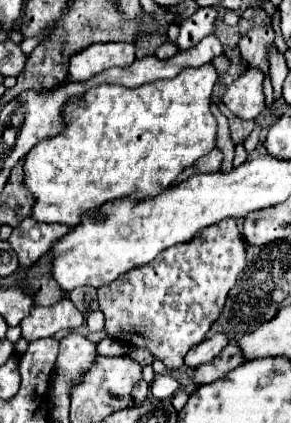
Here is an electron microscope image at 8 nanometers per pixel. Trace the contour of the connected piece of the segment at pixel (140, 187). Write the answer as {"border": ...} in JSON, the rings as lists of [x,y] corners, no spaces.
{"border":[[[206,63],[202,67],[186,67],[182,69],[176,77],[172,79],[160,79],[160,81],[152,81],[152,83],[144,83],[140,87],[124,87],[124,85],[98,85],[88,89],[84,95],[80,97],[70,97],[62,109],[62,121],[64,121],[64,129],[60,131],[60,135],[50,137],[50,141],[42,141],[42,145],[36,145],[24,161],[24,187],[32,193],[34,197],[34,207],[32,207],[32,215],[36,221],[42,223],[64,223],[68,227],[76,227],[84,215],[98,215],[104,203],[122,199],[122,197],[130,197],[134,195],[138,201],[146,199],[146,197],[156,197],[160,191],[164,191],[166,187],[172,185],[172,181],[190,165],[194,165],[200,157],[204,157],[206,153],[210,153],[214,149],[214,139],[216,139],[216,121],[210,113],[210,97],[212,97],[212,89],[216,83],[216,69],[212,63]]]}

